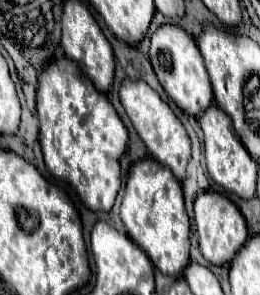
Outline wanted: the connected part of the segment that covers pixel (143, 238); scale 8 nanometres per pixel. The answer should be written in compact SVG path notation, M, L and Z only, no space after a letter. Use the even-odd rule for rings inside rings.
M142 159L136 161L130 167L128 173L128 181L126 181L126 191L122 197L122 207L120 207L120 217L122 223L126 227L128 237L150 257L150 261L164 273L170 277L178 277L182 275L184 267L190 263L190 219L186 215L184 209L184 195L182 195L182 185L180 181L172 175L172 171L168 167L162 167L158 161L154 159Z

